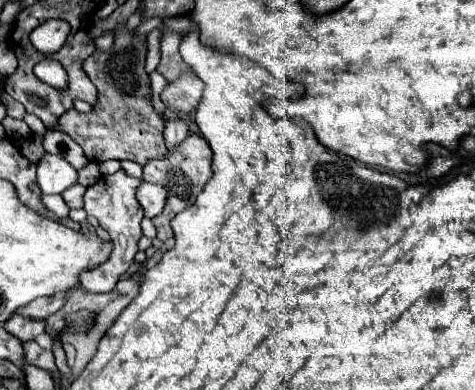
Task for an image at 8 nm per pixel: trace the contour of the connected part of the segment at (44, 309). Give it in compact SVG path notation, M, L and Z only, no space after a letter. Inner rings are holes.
M49 296L49 298L37 298L33 302L29 302L27 306L19 308L17 312L23 316L31 316L31 318L47 318L55 312L59 312L65 306L67 298L57 298L57 296Z

